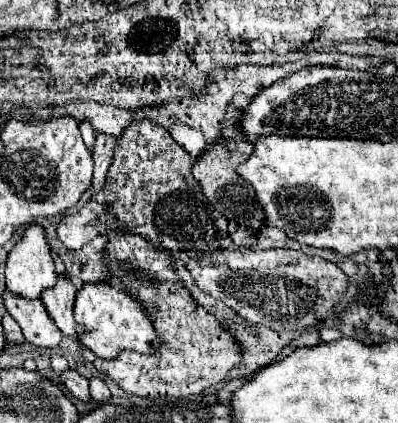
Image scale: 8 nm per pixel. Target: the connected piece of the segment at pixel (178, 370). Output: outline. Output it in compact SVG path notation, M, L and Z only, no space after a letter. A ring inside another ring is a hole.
M115 230L115 234L107 240L107 248L103 250L103 254L109 254L109 256L103 256L105 270L107 270L107 274L111 272L109 282L113 286L121 288L123 292L127 292L135 302L141 304L141 308L145 310L145 314L153 322L153 328L161 340L161 346L151 354L137 354L137 352L125 350L113 360L97 358L93 362L97 372L103 372L113 382L117 382L127 394L133 394L133 396L141 396L141 398L187 398L187 396L201 394L203 390L219 384L221 380L225 380L229 370L233 370L235 366L239 366L243 362L243 346L235 338L233 330L223 328L223 324L213 314L209 314L203 306L199 306L195 302L195 298L191 296L191 292L177 278L175 258L171 256L171 252L159 250L157 246L153 246L149 240L145 240L139 234ZM149 304L155 306L157 312L151 312Z

